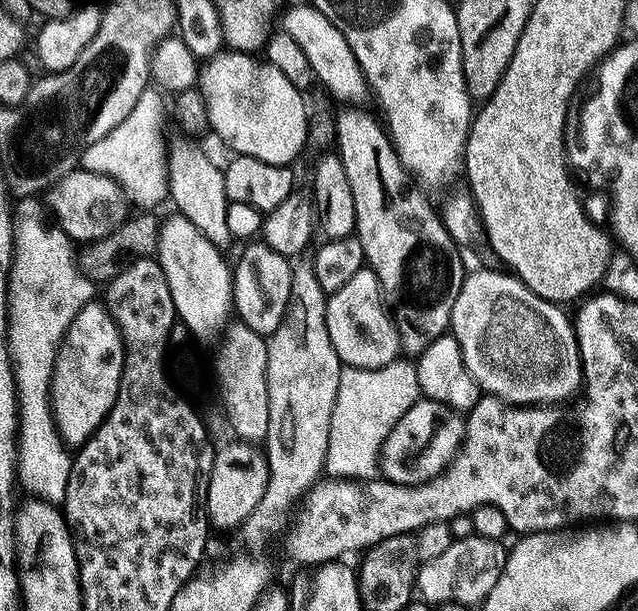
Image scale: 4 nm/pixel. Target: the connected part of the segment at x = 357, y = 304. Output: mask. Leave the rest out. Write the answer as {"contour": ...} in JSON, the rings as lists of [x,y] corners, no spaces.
{"contour":[[[369,267],[361,268],[340,290],[330,294],[327,299],[327,326],[329,327],[329,339],[333,339],[333,351],[337,351],[340,362],[344,366],[352,369],[380,369],[389,363],[393,363],[400,356],[399,336],[397,335],[397,327],[391,321],[391,314],[387,312],[386,305],[383,304],[383,293],[379,289],[379,280],[374,271]]]}

